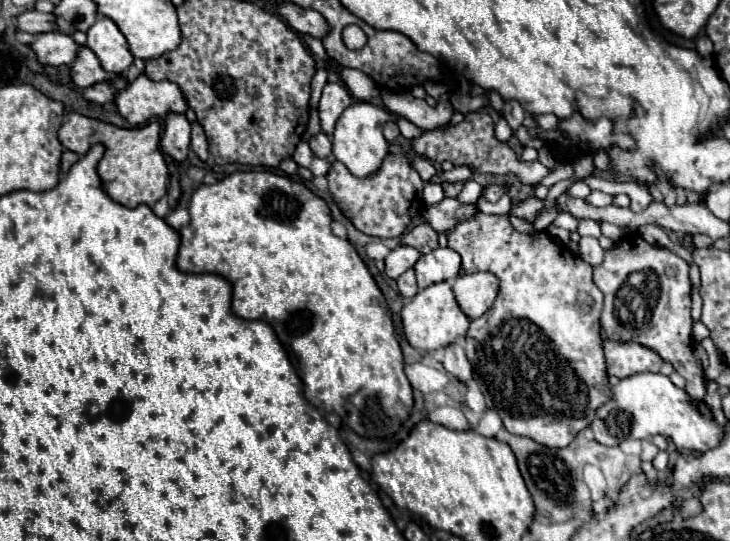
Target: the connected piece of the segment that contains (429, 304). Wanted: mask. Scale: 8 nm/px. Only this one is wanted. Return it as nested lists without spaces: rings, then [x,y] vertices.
[[[448,281],[434,283],[430,287],[418,291],[410,299],[410,303],[406,303],[402,309],[402,329],[404,329],[408,343],[416,349],[426,351],[426,353],[432,353],[440,347],[446,347],[450,341],[464,335],[468,331],[468,325],[470,325],[470,319],[458,307]]]

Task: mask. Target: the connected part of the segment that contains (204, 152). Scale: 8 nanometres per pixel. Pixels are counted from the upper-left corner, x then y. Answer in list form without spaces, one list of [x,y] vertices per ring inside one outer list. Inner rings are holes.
[[[192,123],[192,135],[190,135],[190,149],[202,159],[208,159],[208,141],[204,135],[204,129],[200,123]]]

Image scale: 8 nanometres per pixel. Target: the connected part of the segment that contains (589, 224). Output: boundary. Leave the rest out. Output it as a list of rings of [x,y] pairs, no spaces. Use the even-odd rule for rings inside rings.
[[[580,221],[578,223],[578,233],[580,235],[592,235],[592,237],[600,237],[600,225],[596,221]]]

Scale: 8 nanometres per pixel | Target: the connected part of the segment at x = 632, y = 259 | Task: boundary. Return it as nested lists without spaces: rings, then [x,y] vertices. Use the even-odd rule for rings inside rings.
[[[624,233],[612,249],[604,251],[604,261],[594,267],[594,283],[604,293],[604,309],[602,309],[602,335],[614,341],[638,341],[654,349],[664,361],[672,363],[676,373],[686,379],[686,393],[694,401],[702,401],[706,395],[704,373],[694,359],[694,343],[690,335],[692,317],[690,317],[690,279],[688,279],[688,263],[672,253],[670,249],[650,245],[642,239],[640,233]]]

